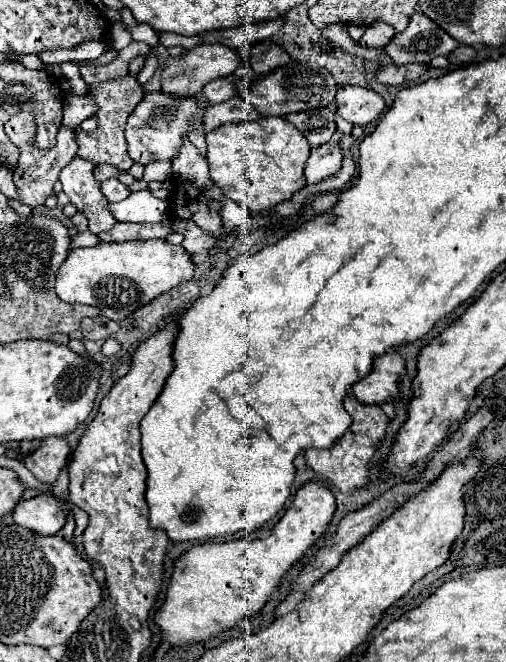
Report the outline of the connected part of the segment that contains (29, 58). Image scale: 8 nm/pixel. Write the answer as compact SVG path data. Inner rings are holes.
M29 54L24 56L17 56L17 61L29 69L44 69L44 63L38 55Z

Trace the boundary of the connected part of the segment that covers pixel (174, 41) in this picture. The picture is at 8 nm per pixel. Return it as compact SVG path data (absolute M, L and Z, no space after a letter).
M158 32L158 44L162 46L182 46L182 48L192 48L196 44L200 44L200 38L188 38L188 36L178 36L178 34L172 32Z

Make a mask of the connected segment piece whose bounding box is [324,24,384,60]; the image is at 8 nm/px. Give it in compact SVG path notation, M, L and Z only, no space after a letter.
M342 24L328 26L328 28L324 30L324 36L326 36L334 46L342 48L344 52L358 54L358 56L362 56L364 60L382 60L382 56L384 56L382 50L366 50L366 48L362 48L358 42L354 42L354 40L348 36L346 26L342 26Z

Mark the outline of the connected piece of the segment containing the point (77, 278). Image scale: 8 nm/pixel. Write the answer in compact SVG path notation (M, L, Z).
M164 240L140 242L98 242L90 248L74 248L58 270L56 294L68 304L90 304L106 310L106 318L120 322L162 292L180 282L192 280L194 264L182 246L170 246Z

